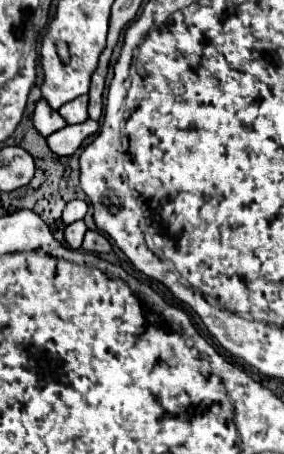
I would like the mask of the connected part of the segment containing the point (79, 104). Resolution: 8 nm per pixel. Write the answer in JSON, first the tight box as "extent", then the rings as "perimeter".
{"extent":[58,96,88,124],"perimeter":[[[78,96],[72,102],[66,102],[58,114],[66,120],[66,124],[80,124],[84,120],[88,120],[88,96]]]}

